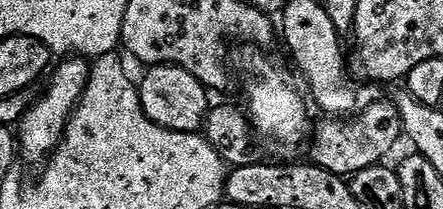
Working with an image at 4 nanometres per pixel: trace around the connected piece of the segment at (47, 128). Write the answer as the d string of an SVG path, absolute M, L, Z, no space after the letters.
M69 57L58 63L61 64L58 67L56 64L48 76L49 88L46 89L45 96L34 102L19 124L19 155L29 163L44 164L57 150L61 138L65 135L65 126L69 123L73 110L77 108L78 101L83 97L89 80L90 64L84 58Z

